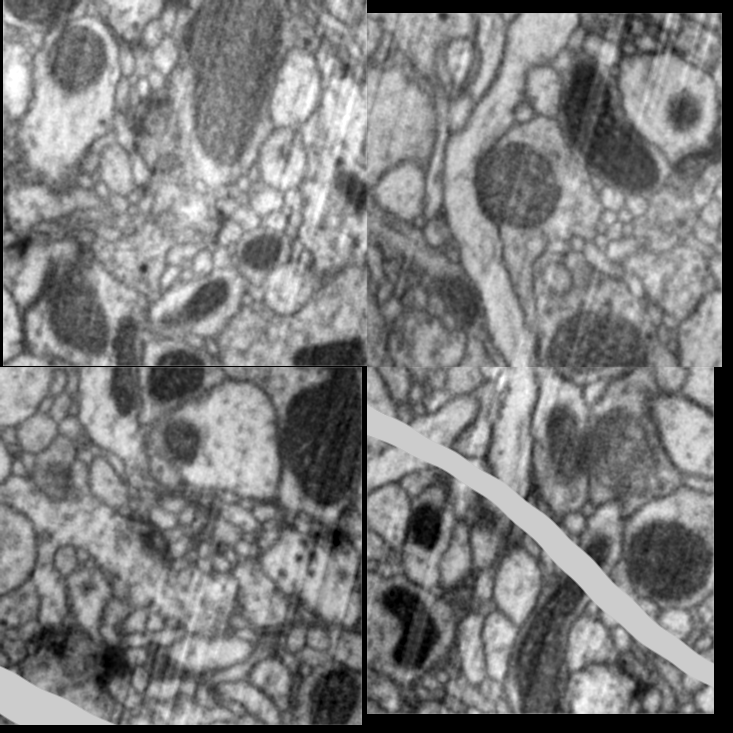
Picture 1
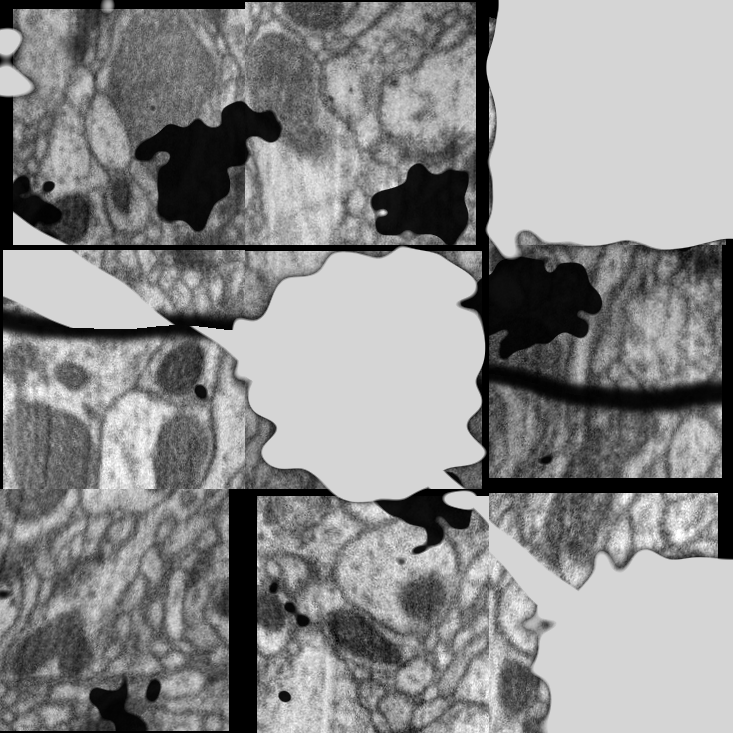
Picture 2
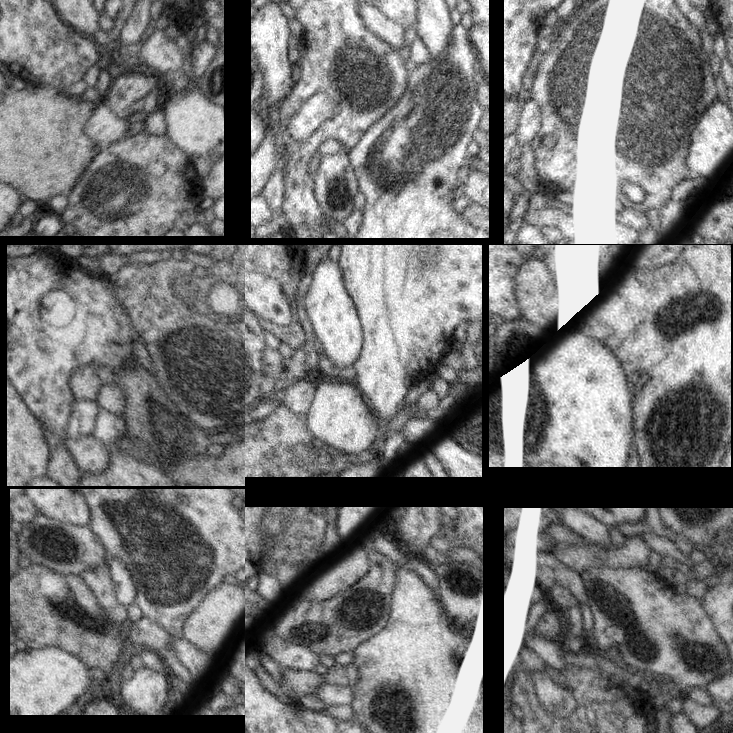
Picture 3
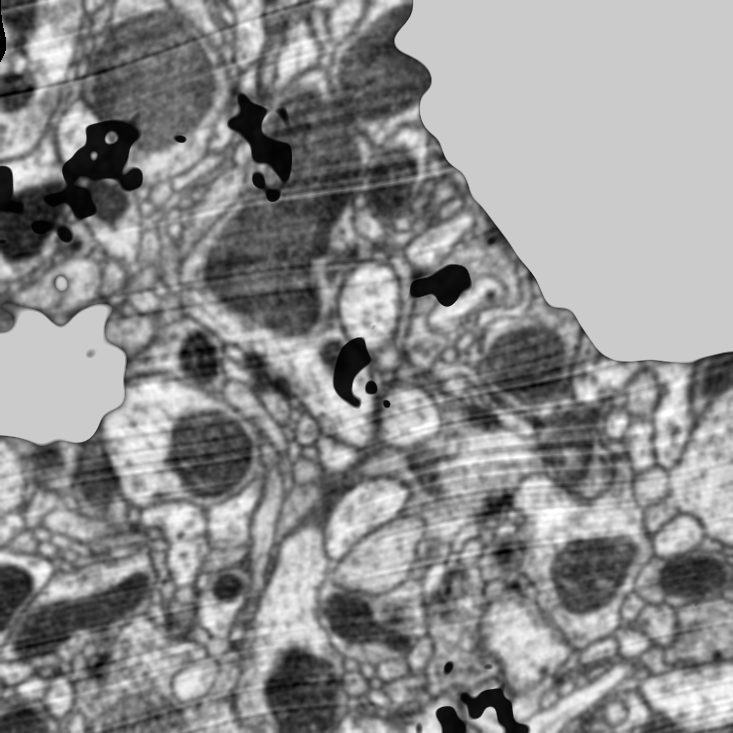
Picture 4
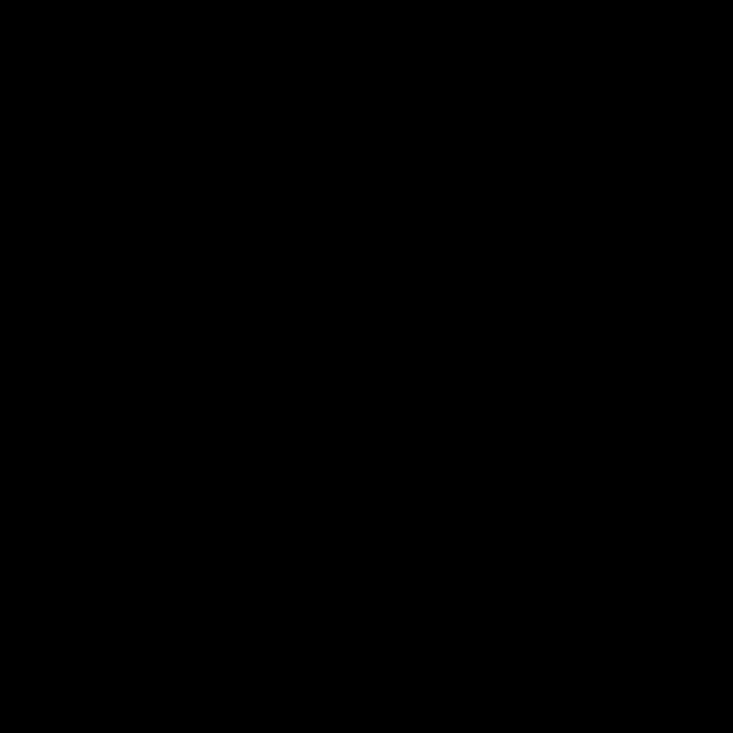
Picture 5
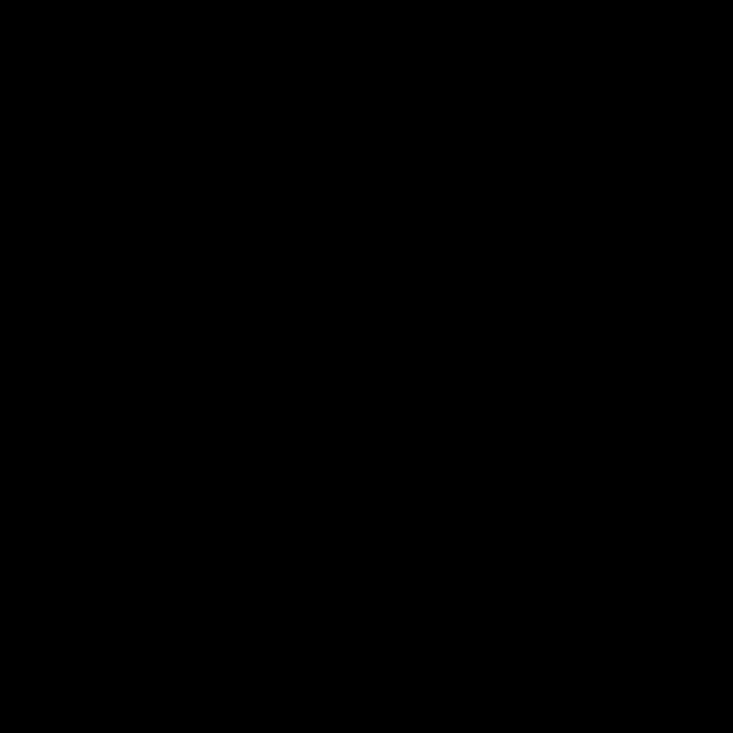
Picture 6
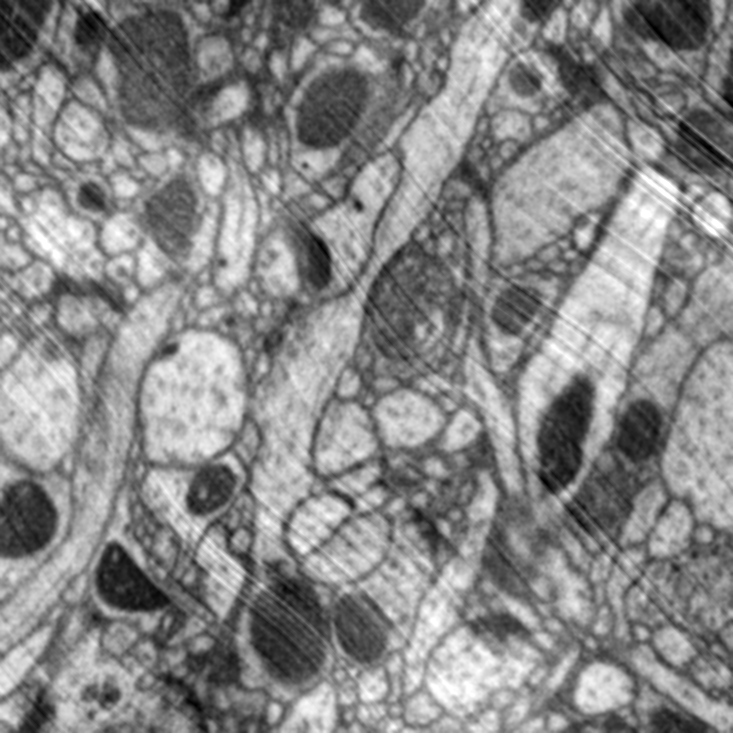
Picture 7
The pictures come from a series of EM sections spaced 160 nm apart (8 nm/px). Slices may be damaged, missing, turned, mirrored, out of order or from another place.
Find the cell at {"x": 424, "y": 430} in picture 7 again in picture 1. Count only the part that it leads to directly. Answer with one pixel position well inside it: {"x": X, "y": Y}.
{"x": 5, "y": 393}

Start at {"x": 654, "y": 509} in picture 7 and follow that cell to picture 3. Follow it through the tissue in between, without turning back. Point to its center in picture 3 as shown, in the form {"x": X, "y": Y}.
{"x": 89, "y": 456}

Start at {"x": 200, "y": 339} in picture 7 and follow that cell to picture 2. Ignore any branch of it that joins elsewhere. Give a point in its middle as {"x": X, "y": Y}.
{"x": 146, "y": 456}

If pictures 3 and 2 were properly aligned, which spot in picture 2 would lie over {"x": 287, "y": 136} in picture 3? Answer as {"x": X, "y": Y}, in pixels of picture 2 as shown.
{"x": 446, "y": 140}

